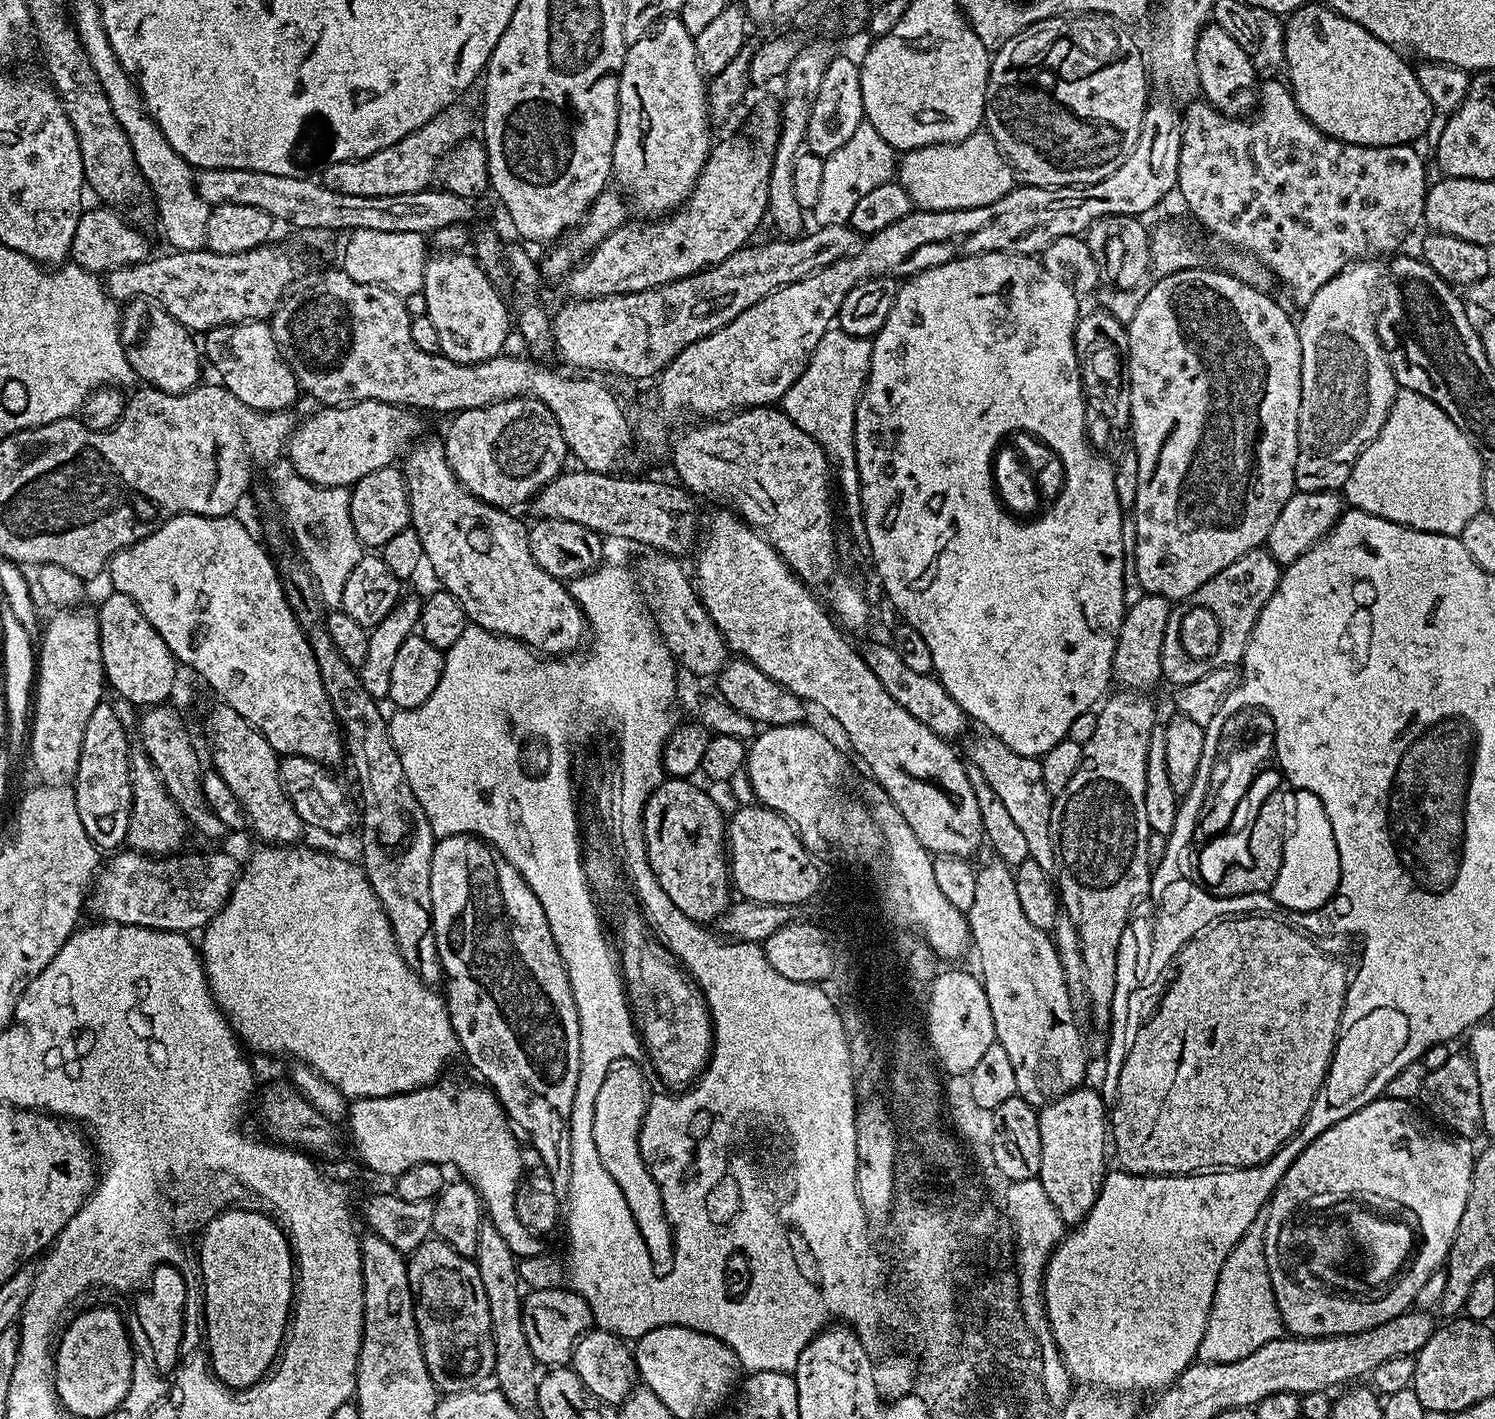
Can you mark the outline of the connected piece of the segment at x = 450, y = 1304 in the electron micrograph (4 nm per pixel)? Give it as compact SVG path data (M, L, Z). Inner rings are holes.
M435 1238L424 1240L407 1261L415 1324L428 1373L439 1391L464 1392L475 1385L475 1378L489 1377L494 1368L490 1308L476 1263Z

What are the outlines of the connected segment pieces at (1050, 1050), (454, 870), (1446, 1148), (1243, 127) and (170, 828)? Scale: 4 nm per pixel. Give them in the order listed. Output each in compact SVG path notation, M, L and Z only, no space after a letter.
M1003 862L991 863L976 873L974 904L966 913L970 940L980 959L979 975L990 1002L990 1014L994 1014L996 1043L1006 1050L1014 1065L1016 1095L1030 1105L1043 1106L1085 1083L1088 1060L1084 1057L1084 1040L1072 1013L1074 996L1068 991L1055 942L1045 929L1033 926L1022 914L1022 902L1018 902L1018 890L1014 890L1013 869Z
M446 836L437 839L430 866L430 898L432 899L432 929L440 959L440 971L446 984L448 980L446 1007L459 1051L468 1055L473 1070L485 1080L481 1081L496 1093L496 1099L504 1107L504 1113L508 1115L509 1121L521 1133L528 1132L528 1140L536 1147L536 1152L540 1155L539 1163L550 1174L554 1182L554 1190L561 1198L567 1197L570 1190L570 1110L574 1106L574 1094L578 1090L580 1073L580 1023L574 994L570 990L570 978L562 962L562 954L558 954L554 934L550 934L550 922L546 922L546 910L542 910L542 902L534 898L534 890L526 886L518 870L514 870L514 866L506 862L503 854L496 851L491 844L475 836Z
M1381 1098L1371 1100L1362 1110L1342 1118L1330 1126L1314 1142L1310 1142L1298 1154L1298 1158L1286 1170L1280 1184L1272 1191L1264 1221L1264 1241L1266 1242L1266 1266L1270 1270L1272 1289L1278 1302L1280 1317L1285 1329L1296 1338L1315 1338L1317 1336L1349 1336L1362 1330L1370 1330L1382 1322L1390 1322L1398 1314L1409 1311L1415 1305L1415 1296L1427 1279L1442 1268L1454 1242L1458 1222L1466 1207L1467 1195L1470 1192L1472 1165L1474 1161L1473 1141L1467 1136L1457 1136L1443 1127L1437 1126L1431 1119L1425 1118L1419 1111L1412 1109L1407 1100L1389 1100Z
M1268 78L1263 81L1258 92L1258 109L1253 111L1247 118L1240 116L1228 116L1224 112L1219 112L1207 102L1192 104L1188 110L1182 114L1182 127L1180 129L1180 161L1178 162L1178 178L1176 188L1178 196L1184 199L1186 207L1192 211L1193 216L1204 228L1209 228L1220 240L1225 240L1232 250L1239 250L1250 256L1257 256L1259 260L1268 267L1273 277L1277 281L1282 280L1286 287L1292 288L1292 296L1300 306L1310 302L1314 294L1330 278L1334 278L1356 261L1371 257L1372 252L1392 252L1395 253L1400 243L1415 230L1421 227L1424 219L1424 199L1430 187L1428 172L1424 169L1424 160L1415 152L1412 144L1391 144L1390 146L1362 146L1361 144L1347 144L1341 140L1330 138L1322 130L1313 126L1302 112L1298 110L1292 90L1287 83L1280 78Z
M143 750L133 751L129 755L128 773L132 787L132 813L127 847L133 852L142 852L146 856L157 858L168 858L179 853L179 848L184 844L184 828L186 829L184 811L174 802L174 798L170 798L158 770Z

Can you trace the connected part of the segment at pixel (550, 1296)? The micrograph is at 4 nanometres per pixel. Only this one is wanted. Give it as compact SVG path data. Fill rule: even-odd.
M564 1286L529 1291L523 1301L526 1342L530 1342L530 1350L537 1365L567 1365L572 1359L572 1349L576 1347L577 1340L593 1327L592 1311L588 1303L580 1297L580 1293Z

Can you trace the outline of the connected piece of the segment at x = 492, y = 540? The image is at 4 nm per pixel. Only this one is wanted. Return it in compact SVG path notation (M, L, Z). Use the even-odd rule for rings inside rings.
M439 439L423 440L413 443L403 461L402 471L408 486L410 526L418 538L422 538L427 567L432 567L433 574L444 583L441 584L443 591L454 594L454 598L462 602L462 610L466 610L469 621L479 628L520 640L535 653L548 658L575 653L572 651L579 646L580 639L586 636L584 611L576 605L576 599L561 581L546 574L546 570L534 562L526 524L512 516L516 514L511 511L495 508L471 496L450 470L443 443Z

